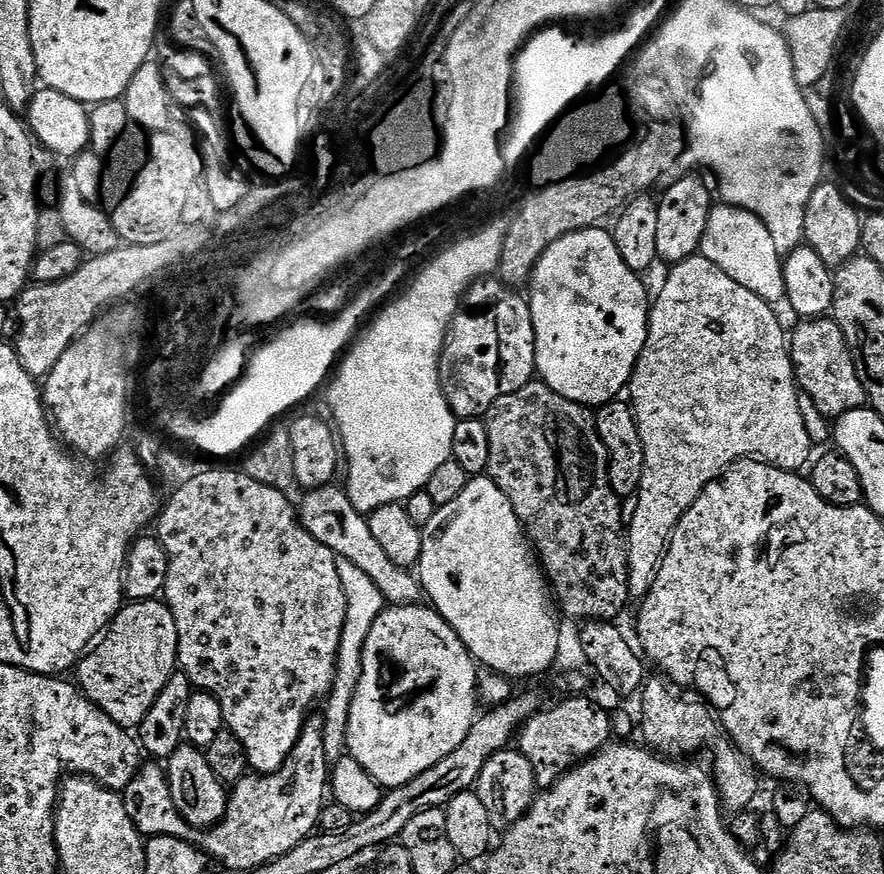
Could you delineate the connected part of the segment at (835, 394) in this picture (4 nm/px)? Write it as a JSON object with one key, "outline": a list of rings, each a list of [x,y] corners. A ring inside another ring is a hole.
{"outline":[[[802,322],[789,331],[788,354],[797,386],[822,418],[839,419],[857,404],[855,368],[849,355],[836,352],[828,336],[816,322]]]}

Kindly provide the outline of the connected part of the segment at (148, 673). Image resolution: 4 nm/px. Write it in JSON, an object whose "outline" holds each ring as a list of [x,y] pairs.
{"outline":[[[132,602],[127,606],[129,608],[121,607],[112,616],[99,639],[79,657],[76,680],[85,698],[97,704],[114,723],[132,726],[141,719],[162,689],[160,628],[151,610],[143,608],[143,603]]]}

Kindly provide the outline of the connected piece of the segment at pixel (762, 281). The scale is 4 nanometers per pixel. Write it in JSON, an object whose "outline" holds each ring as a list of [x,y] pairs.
{"outline":[[[718,206],[707,215],[704,233],[696,247],[699,259],[712,265],[727,281],[735,287],[742,287],[760,296],[766,295],[776,284],[776,274],[772,272],[769,259],[758,248],[763,233],[756,218],[745,211],[736,211],[731,207]]]}

